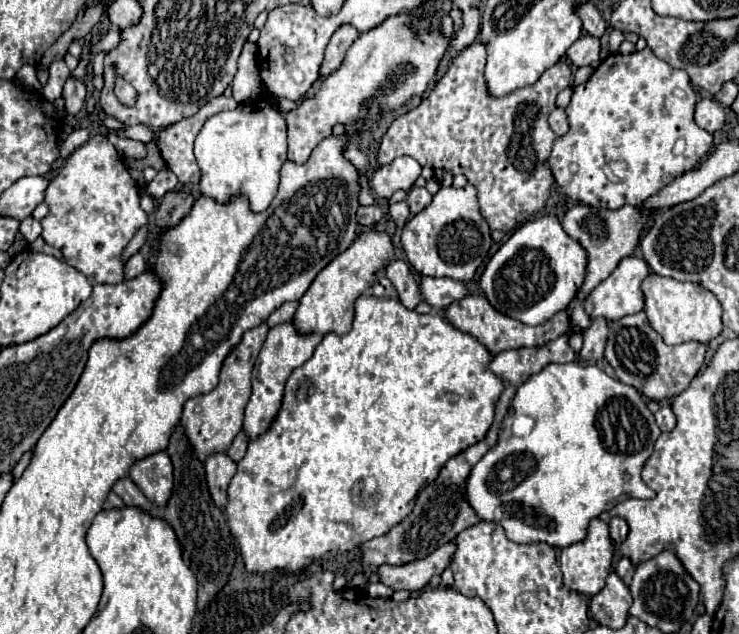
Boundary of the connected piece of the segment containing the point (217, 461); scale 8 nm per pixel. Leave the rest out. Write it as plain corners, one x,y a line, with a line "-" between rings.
220,452
220,454
208,456
204,462
204,468
206,468
206,484
210,488
210,496
214,504
218,504
218,508
224,510
228,502
226,488
232,476
236,474
236,462
232,462
226,452

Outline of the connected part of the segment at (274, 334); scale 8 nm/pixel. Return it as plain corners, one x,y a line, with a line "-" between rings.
284,322
284,324
270,328
268,338
258,356
258,374
252,378
252,396
250,396
250,400
246,404
246,412
244,412
244,428
242,430
246,432
248,440
256,440
262,432
268,432
270,424
278,416
282,396
284,396
284,384
286,384
288,376
292,374
294,368
302,366
314,354
314,348
320,344
320,340
322,340
320,334
298,336
292,322

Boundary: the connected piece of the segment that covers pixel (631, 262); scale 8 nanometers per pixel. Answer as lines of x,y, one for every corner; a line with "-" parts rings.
628,256
624,258
616,268
614,272
602,280
586,298
584,302
584,310
586,314
590,316
590,320
596,320
596,318
604,318
608,322
614,322
614,320
620,320
622,316
628,316
628,314
634,314
634,312
640,312
644,308
644,294
640,290
640,284
642,280
650,274
650,268
648,264
644,262
644,258
638,258
638,256

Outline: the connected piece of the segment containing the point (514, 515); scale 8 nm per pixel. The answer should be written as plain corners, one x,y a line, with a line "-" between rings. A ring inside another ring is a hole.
550,364
518,388
510,412
502,422
496,446
486,452
468,476
468,502
482,520
502,522
506,536
514,542
546,542
560,548
570,546
586,536
592,518
608,512
618,502
626,498
654,498
654,490
644,484
640,472
644,460
652,454
658,436
660,428
636,388
610,378
596,364
-
518,414
528,414
536,420
530,436
518,438
512,434
510,426

